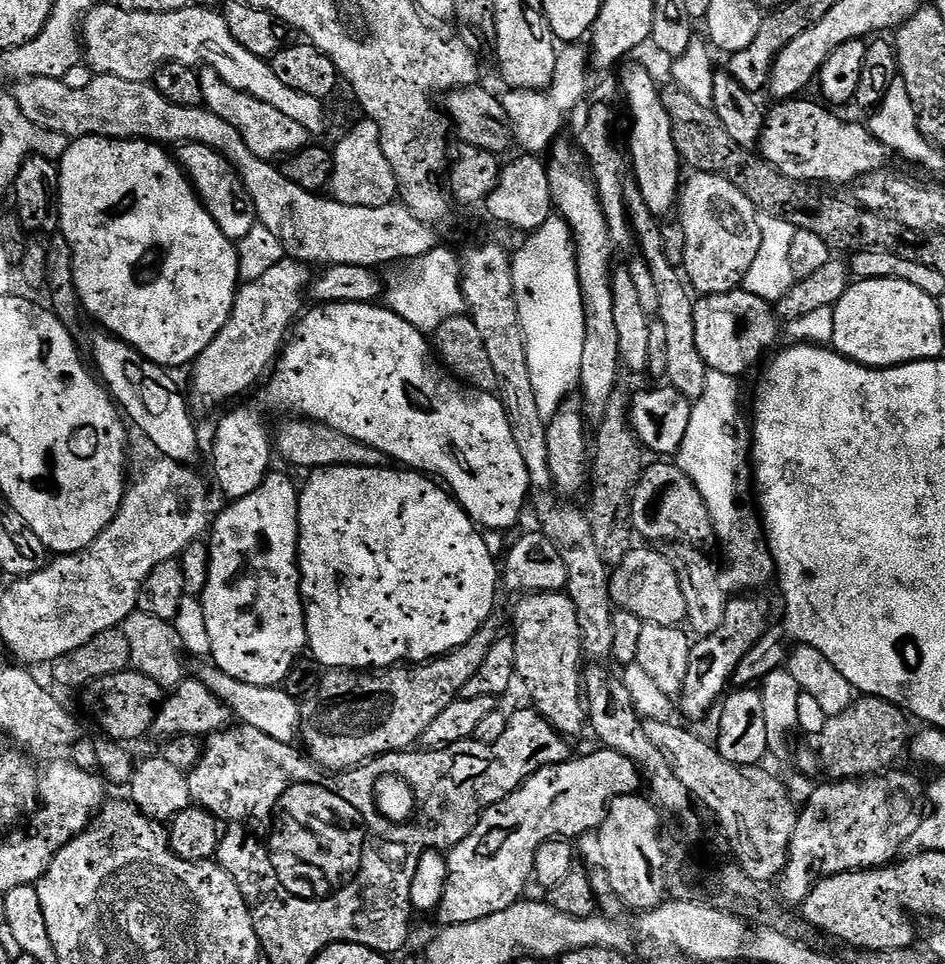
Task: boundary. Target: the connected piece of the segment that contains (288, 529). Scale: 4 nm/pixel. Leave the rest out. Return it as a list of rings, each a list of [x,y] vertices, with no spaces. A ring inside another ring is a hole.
[[[269,471],[262,486],[246,498],[231,501],[228,509],[210,524],[208,577],[205,579],[204,632],[208,635],[211,663],[230,678],[263,688],[283,685],[296,659],[305,655],[308,631],[304,621],[304,600],[300,597],[300,561],[298,559],[298,506],[301,504],[298,484],[284,472]]]

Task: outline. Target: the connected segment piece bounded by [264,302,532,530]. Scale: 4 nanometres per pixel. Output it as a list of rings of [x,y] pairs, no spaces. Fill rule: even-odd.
[[[324,302],[316,306],[320,308],[312,308],[309,312],[307,309],[295,321],[290,332],[290,339],[285,343],[267,377],[269,380],[268,385],[264,388],[265,402],[276,412],[288,412],[284,414],[295,414],[305,420],[316,420],[319,424],[330,426],[334,430],[338,430],[340,434],[346,434],[350,438],[378,450],[389,461],[395,462],[397,465],[407,466],[409,469],[423,472],[432,478],[439,478],[450,489],[456,501],[464,507],[464,513],[481,529],[514,527],[524,512],[524,503],[527,500],[529,503],[532,483],[530,474],[526,470],[526,462],[522,462],[522,453],[518,450],[518,442],[514,442],[514,430],[510,426],[510,418],[506,414],[499,395],[483,392],[477,388],[469,388],[467,384],[457,380],[434,355],[433,345],[423,331],[416,329],[410,322],[404,321],[397,313],[392,312],[391,308],[387,306],[379,308],[378,305],[379,303],[376,302],[370,304]]]

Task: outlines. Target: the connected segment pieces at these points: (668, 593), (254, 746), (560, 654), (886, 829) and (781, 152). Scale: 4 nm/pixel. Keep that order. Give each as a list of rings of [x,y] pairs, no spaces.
[[[633,547],[620,564],[611,569],[608,589],[613,605],[617,609],[634,613],[646,624],[681,625],[687,614],[686,600],[680,584],[681,573],[663,551],[655,552],[652,549],[655,547],[644,547],[648,548]]]
[[[229,726],[207,737],[206,747],[201,751],[198,763],[187,773],[186,792],[199,807],[209,810],[228,808],[224,816],[222,815],[222,835],[218,856],[221,865],[230,858],[246,857],[249,852],[252,852],[252,856],[260,856],[260,851],[266,847],[258,846],[254,842],[252,818],[246,814],[244,808],[254,798],[244,794],[244,790],[248,790],[250,774],[268,772],[270,768],[278,768],[280,764],[286,764],[288,768],[296,768],[299,752],[301,752],[299,747],[278,742],[278,738],[270,738],[262,734],[262,730],[247,726]]]
[[[533,592],[519,597],[516,604],[516,675],[524,683],[535,711],[565,738],[580,736],[589,723],[584,673],[584,643],[580,637],[574,602],[564,592]]]
[[[888,770],[867,778],[845,778],[827,782],[813,790],[805,806],[797,813],[794,834],[791,836],[787,866],[778,880],[779,897],[790,906],[803,905],[810,890],[821,878],[838,873],[864,871],[887,867],[922,824],[926,813],[926,788],[908,772]]]
[[[804,99],[782,100],[773,103],[772,109],[767,109],[758,152],[768,163],[795,180],[823,182],[825,185],[851,185],[864,175],[885,167],[886,147],[863,123],[851,124],[848,120],[839,120],[834,113],[827,112],[832,110],[823,103],[815,104]]]

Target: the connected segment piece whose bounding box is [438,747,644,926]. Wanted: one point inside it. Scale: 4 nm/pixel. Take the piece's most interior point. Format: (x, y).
(487, 872)

